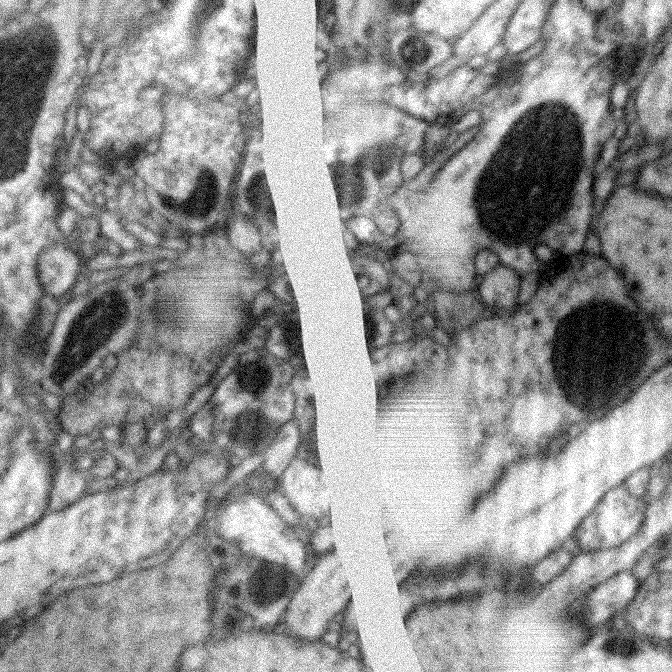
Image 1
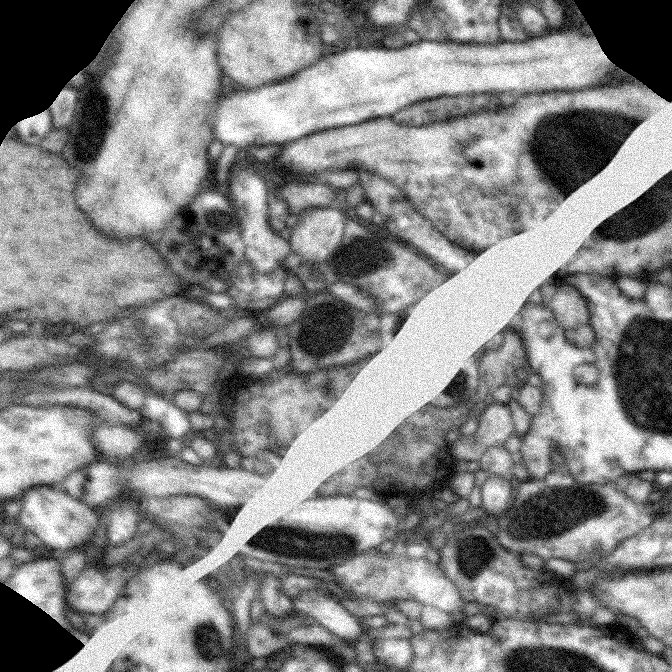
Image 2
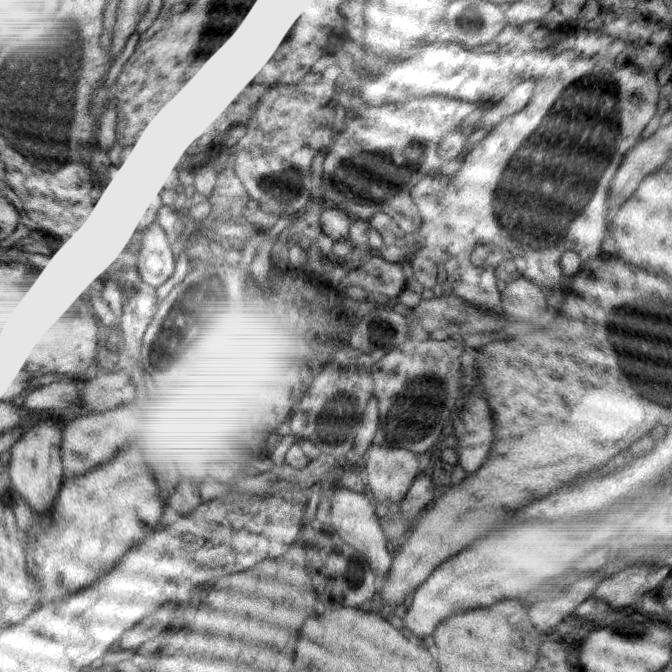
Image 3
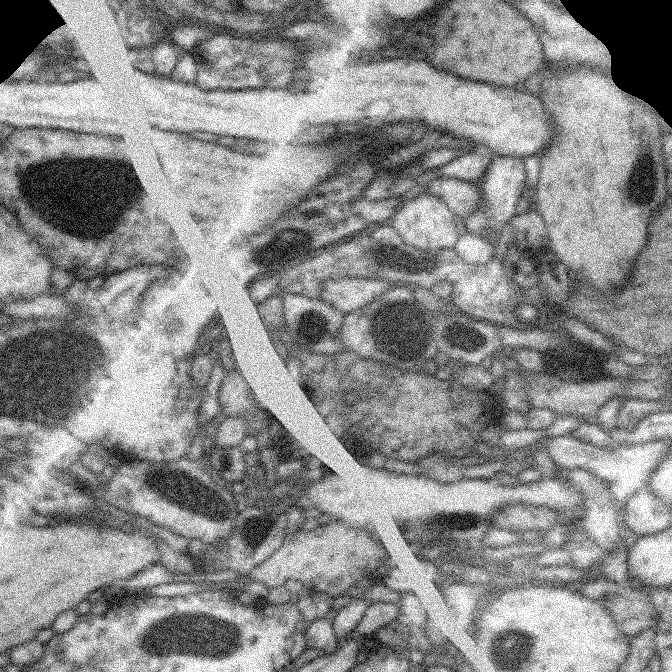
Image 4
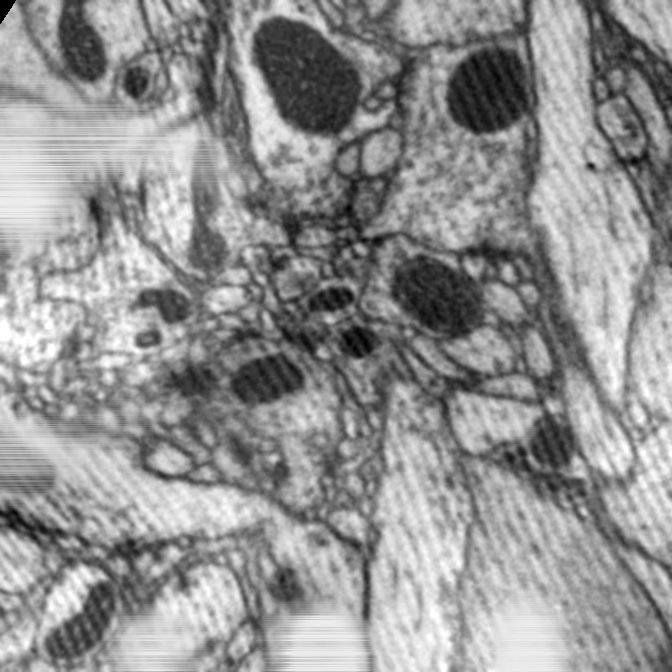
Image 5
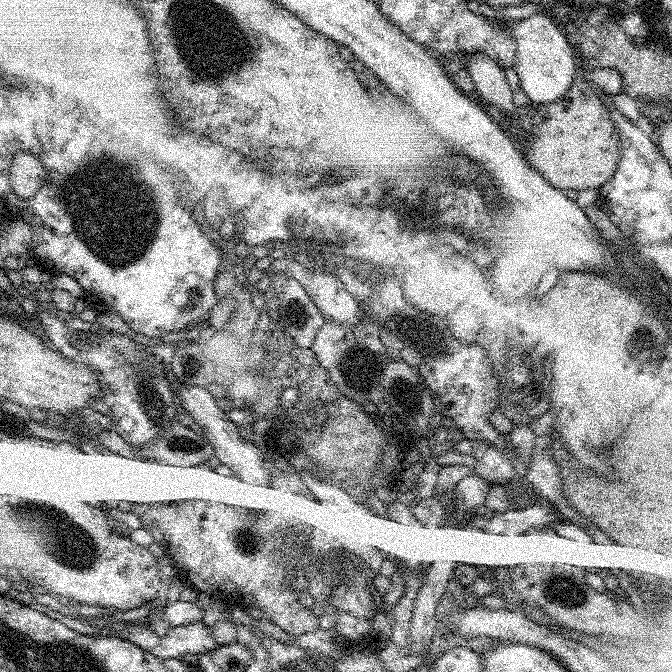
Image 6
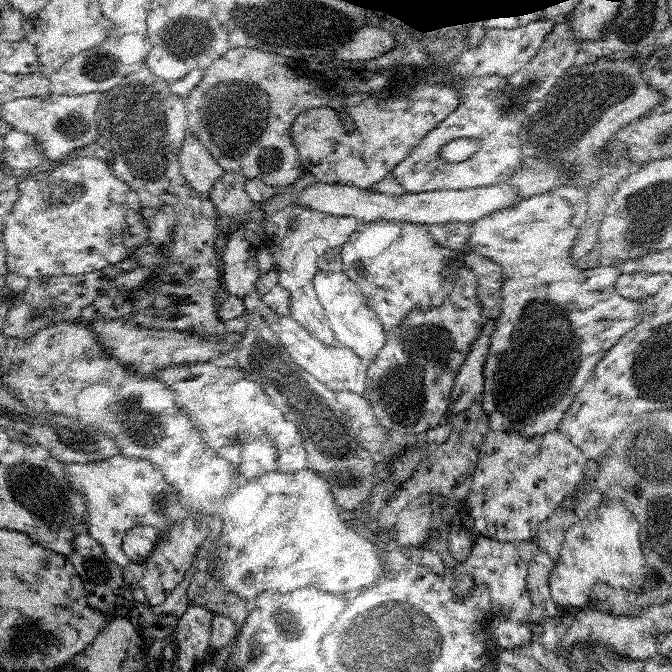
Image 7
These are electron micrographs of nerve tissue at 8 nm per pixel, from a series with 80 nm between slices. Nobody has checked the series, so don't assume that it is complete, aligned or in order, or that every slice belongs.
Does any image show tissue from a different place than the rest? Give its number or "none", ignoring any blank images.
7

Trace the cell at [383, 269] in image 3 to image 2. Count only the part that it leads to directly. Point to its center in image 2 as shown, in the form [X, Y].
[495, 427]

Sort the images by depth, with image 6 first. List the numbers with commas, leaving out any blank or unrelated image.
6, 4, 2, 3, 1, 5

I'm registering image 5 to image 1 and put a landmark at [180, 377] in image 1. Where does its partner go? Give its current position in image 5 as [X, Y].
[324, 394]

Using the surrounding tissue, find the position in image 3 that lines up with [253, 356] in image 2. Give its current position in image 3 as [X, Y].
[284, 466]

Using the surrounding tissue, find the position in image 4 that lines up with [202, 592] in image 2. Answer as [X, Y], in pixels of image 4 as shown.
[530, 590]

